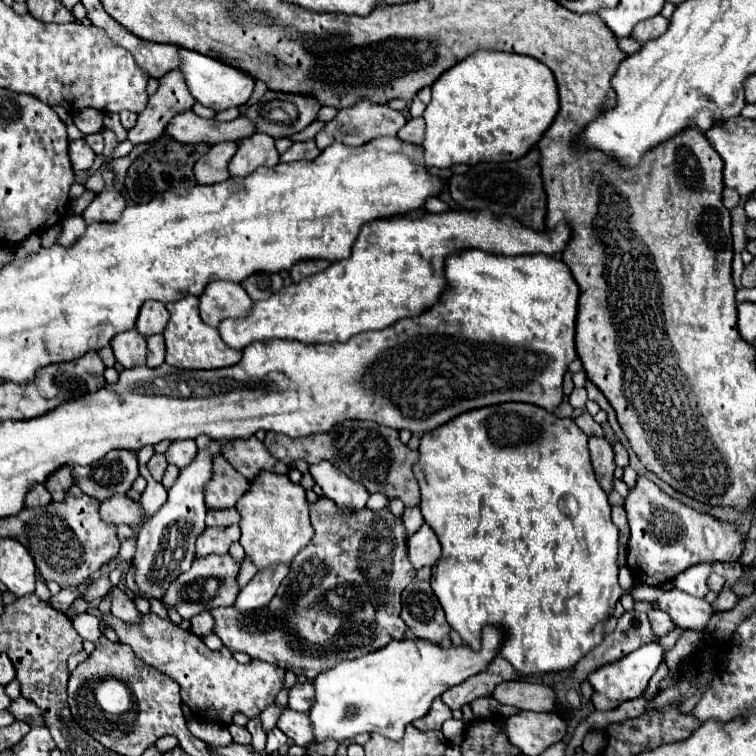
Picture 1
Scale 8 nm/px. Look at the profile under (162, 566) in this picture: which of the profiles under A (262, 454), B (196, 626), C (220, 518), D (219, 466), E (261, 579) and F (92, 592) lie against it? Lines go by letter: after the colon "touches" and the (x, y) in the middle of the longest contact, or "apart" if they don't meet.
A: touches (225, 445)
B: apart
C: touches (205, 518)
D: touches (208, 481)
E: apart
F: apart

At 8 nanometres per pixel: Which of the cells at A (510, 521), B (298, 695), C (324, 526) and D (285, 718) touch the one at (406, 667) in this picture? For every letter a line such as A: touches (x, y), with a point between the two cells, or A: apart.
A: touches (481, 639)
B: touches (312, 697)
C: touches (360, 656)
D: touches (309, 726)

